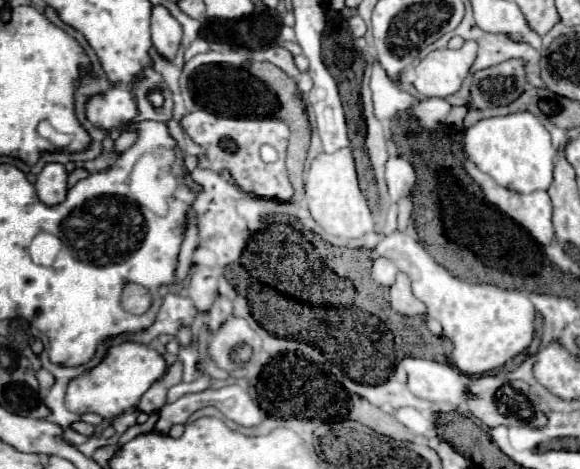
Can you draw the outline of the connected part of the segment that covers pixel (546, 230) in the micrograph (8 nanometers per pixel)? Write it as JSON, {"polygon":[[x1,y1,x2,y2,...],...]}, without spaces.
{"polygon":[[465,159,463,163,467,175,477,181,483,189,483,195,485,195,485,201,489,201,491,205,499,207,505,215,509,215,511,219,515,219,519,225,523,225,533,239,537,239,541,245,549,245,553,239,555,239,555,231,553,231,553,223,551,223,551,199,547,195,547,191,535,191,535,193,527,193,527,195,521,195,521,193,515,193,515,191,509,191,509,189,503,189,501,185,497,185,495,181,491,181,491,177,487,177,487,173,483,173,475,163,471,163,469,159]]}

